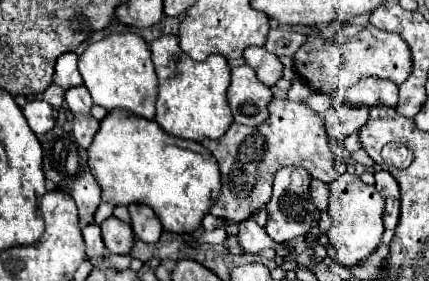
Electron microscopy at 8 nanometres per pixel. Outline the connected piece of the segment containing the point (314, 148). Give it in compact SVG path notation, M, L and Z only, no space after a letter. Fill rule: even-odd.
M274 98L268 110L268 120L258 128L232 124L226 136L220 140L204 142L222 170L222 192L210 214L230 222L242 222L244 218L252 216L270 200L274 174L284 166L302 166L312 174L312 178L324 182L336 180L336 156L328 146L324 120L318 116L318 112L314 112L306 102L292 102L288 98Z

